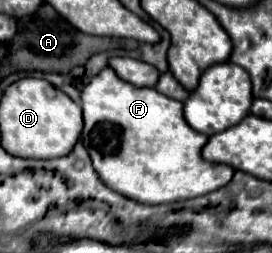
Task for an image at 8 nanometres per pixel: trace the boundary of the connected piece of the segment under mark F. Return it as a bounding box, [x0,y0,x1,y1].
[82,67,234,205]

